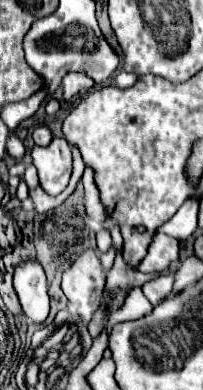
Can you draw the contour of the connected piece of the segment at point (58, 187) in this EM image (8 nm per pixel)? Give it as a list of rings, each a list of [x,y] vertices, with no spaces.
[[[53,138],[49,146],[35,146],[33,164],[39,172],[41,188],[57,196],[69,182],[71,176],[71,148],[65,138]]]

